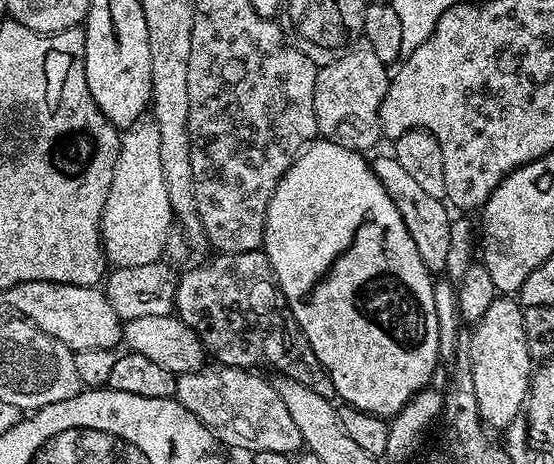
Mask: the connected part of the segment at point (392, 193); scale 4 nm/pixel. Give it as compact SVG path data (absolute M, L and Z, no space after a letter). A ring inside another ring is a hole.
M393 155L373 158L374 174L384 183L384 191L396 203L396 211L404 219L404 227L408 227L408 235L412 235L412 243L416 243L416 251L420 251L420 259L424 259L431 274L439 275L446 269L450 261L450 248L454 245L454 229L450 226L450 213L447 202L427 195L415 181L400 167Z

